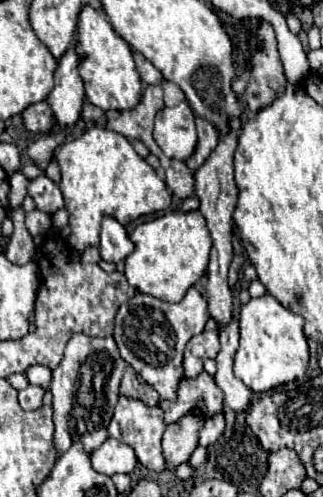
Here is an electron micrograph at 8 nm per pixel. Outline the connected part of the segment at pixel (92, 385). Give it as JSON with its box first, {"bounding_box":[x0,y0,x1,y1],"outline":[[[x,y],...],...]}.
{"bounding_box":[49,333,127,455],"outline":[[[75,333],[69,339],[65,355],[53,369],[49,385],[55,409],[55,447],[59,455],[65,453],[73,441],[81,441],[85,451],[91,453],[97,449],[97,445],[101,445],[101,441],[109,437],[107,425],[119,399],[119,383],[125,367],[127,363],[117,353],[113,337],[91,337],[85,333]]]}

